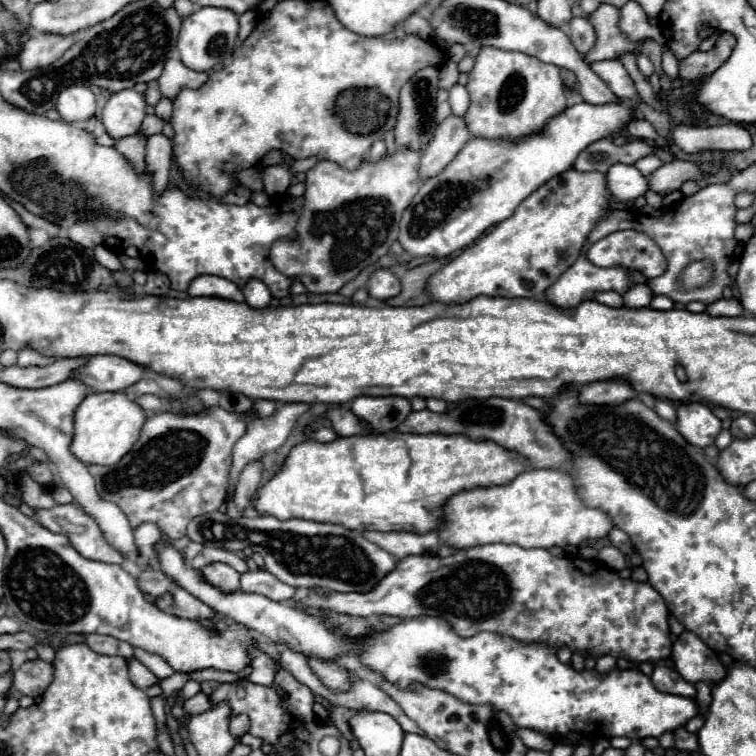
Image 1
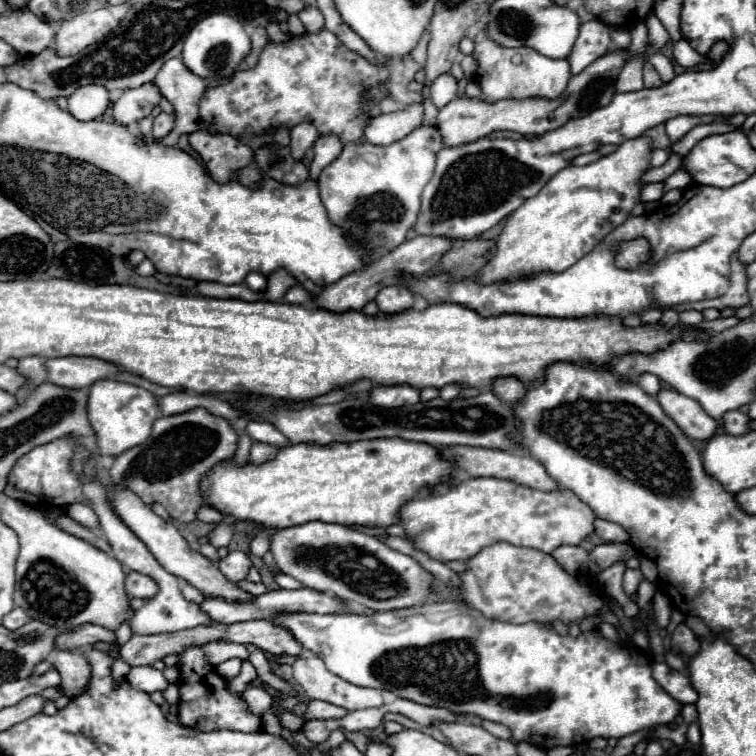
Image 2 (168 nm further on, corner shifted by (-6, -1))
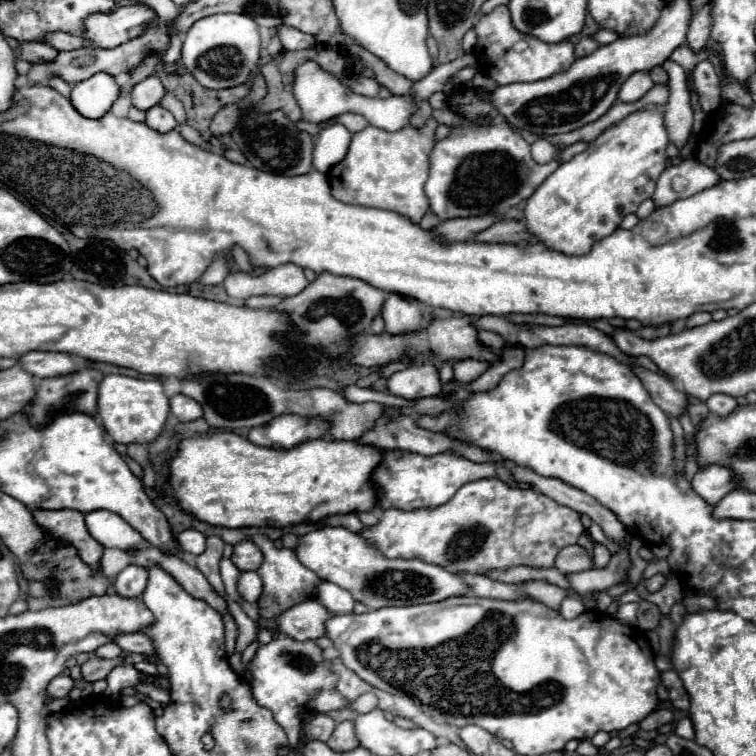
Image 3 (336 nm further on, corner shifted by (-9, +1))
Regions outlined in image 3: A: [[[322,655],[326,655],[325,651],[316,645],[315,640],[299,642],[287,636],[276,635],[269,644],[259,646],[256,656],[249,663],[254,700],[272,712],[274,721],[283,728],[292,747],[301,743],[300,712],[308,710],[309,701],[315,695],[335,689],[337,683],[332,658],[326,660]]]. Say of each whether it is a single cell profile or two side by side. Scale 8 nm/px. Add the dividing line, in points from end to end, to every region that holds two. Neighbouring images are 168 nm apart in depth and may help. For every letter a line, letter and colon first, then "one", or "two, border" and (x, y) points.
A: one

